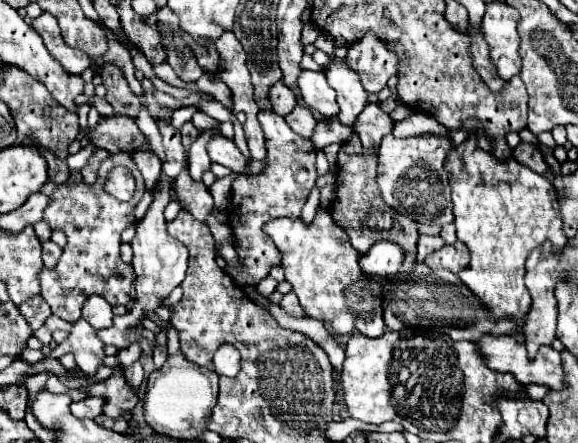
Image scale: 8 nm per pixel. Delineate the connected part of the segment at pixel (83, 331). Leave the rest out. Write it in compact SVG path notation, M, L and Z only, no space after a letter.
M85 319L75 321L67 339L51 353L55 353L55 359L63 357L65 353L71 353L77 361L77 367L87 375L95 375L105 357L101 339L95 335L95 329Z

